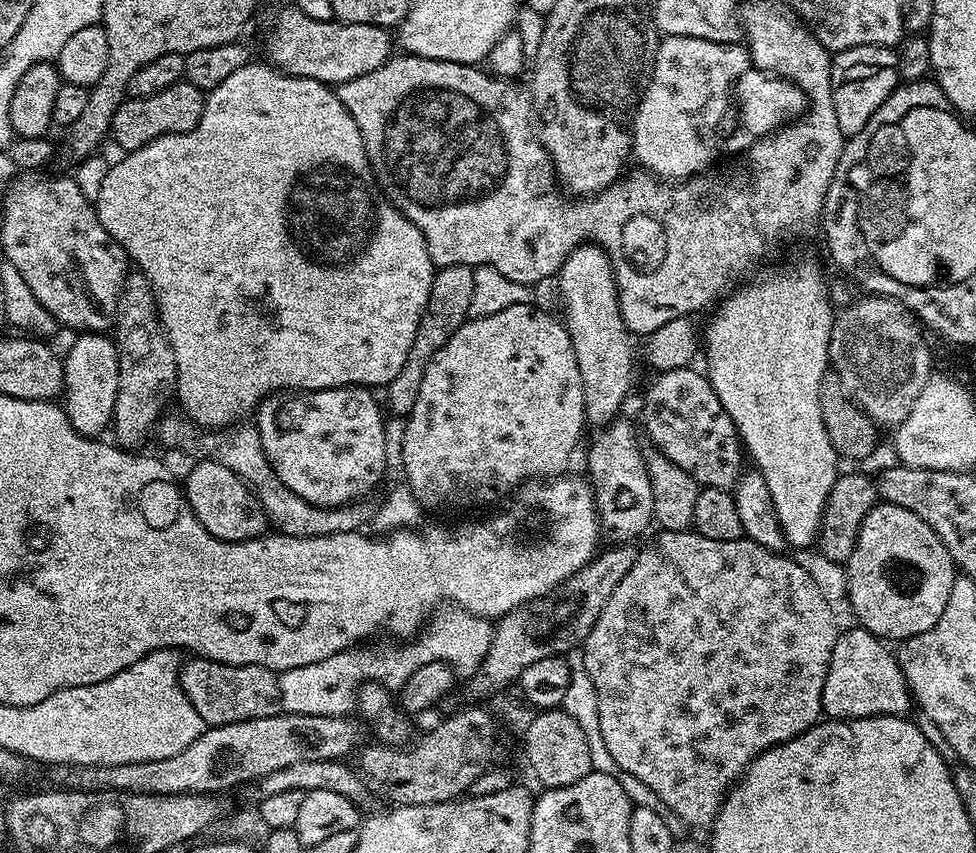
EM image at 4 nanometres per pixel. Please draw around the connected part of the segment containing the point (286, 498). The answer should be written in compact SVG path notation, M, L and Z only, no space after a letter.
M168 414L161 419L158 425L159 436L161 442L168 448L181 448L184 452L201 452L199 454L201 457L217 460L219 464L226 466L226 470L234 470L234 474L238 474L240 481L258 498L258 502L264 507L264 513L268 515L271 527L279 535L289 536L290 538L326 538L330 534L350 534L351 532L361 531L365 527L363 524L367 525L374 515L373 509L371 507L367 508L367 503L364 502L343 504L337 508L317 508L307 504L302 498L298 498L298 494L294 494L294 490L290 490L290 486L286 486L286 482L282 482L282 478L278 478L274 466L270 466L270 462L262 450L262 442L255 423L240 422L213 434L211 431L197 428L183 414L177 414L177 416Z

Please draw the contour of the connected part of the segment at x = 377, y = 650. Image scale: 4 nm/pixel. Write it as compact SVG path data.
M440 610L429 619L426 627L407 642L376 644L373 648L357 646L334 654L314 666L279 673L280 706L283 711L311 716L348 716L355 709L356 693L369 680L390 690L399 690L426 662L446 662L460 678L471 678L480 671L490 650L494 624L489 617L475 616L463 610Z

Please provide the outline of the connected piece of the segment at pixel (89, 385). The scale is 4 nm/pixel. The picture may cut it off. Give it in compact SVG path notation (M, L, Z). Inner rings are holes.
M85 332L63 353L64 390L62 407L80 436L99 437L109 431L118 398L118 354L111 335Z

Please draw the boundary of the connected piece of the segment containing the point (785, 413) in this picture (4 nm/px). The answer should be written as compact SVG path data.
M804 260L801 264L794 265L793 268L776 268L773 272L758 277L757 280L751 280L749 279L747 282L741 283L735 290L729 291L715 305L714 311L711 313L713 316L709 318L708 325L704 328L704 336L702 332L702 354L704 350L704 356L708 359L706 375L708 381L714 386L714 394L718 394L718 398L722 402L724 412L730 414L751 463L752 460L756 463L753 465L760 471L762 478L766 478L766 486L770 486L770 494L774 498L774 510L778 514L778 522L784 531L785 541L791 547L792 544L796 548L808 548L811 544L813 547L818 540L820 519L828 501L828 495L838 475L838 469L836 469L838 457L830 442L830 434L826 434L826 426L822 422L822 406L820 405L820 388L824 385L824 381L830 372L828 347L830 346L830 334L832 333L832 321L834 319L834 311L832 312L834 304L830 299L830 284L829 281L824 281L823 270L812 260Z

